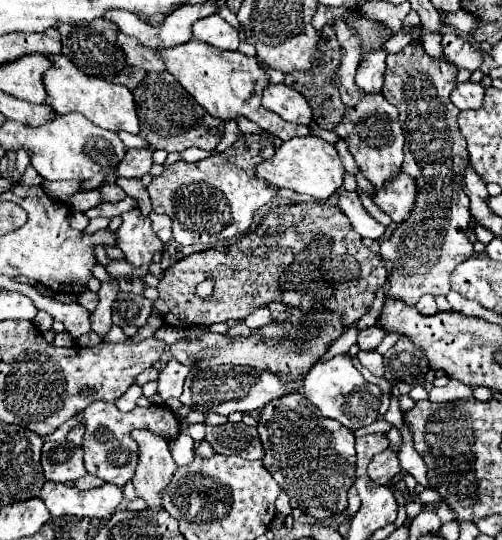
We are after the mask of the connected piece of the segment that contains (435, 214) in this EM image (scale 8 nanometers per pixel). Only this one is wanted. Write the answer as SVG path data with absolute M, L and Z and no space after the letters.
M409 45L395 55L387 55L387 71L383 83L383 97L399 109L399 121L405 131L405 161L403 171L415 179L417 183L417 203L413 205L411 219L405 219L393 225L393 235L389 239L379 241L379 255L385 261L391 261L391 277L387 295L399 297L407 305L415 305L421 295L447 295L451 291L449 279L453 269L473 257L473 243L467 237L467 225L471 221L469 213L469 197L463 193L461 175L465 175L465 167L469 165L467 143L457 127L457 115L461 113L449 99L453 87L457 85L455 75L457 67L445 61L437 61L425 53L421 45Z

